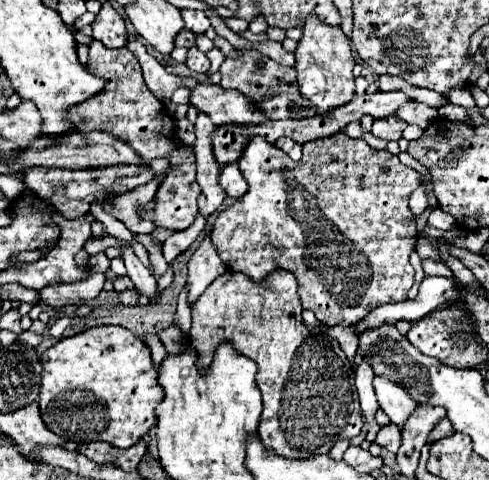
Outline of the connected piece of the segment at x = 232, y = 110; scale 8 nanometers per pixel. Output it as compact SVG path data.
M198 85L192 95L190 103L210 115L214 125L224 123L264 123L266 115L252 107L252 99L240 95L240 91L228 91L220 85Z

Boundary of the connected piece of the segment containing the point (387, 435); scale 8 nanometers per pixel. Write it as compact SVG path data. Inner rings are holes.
M386 425L386 427L382 427L382 429L378 431L374 443L386 447L390 453L396 453L398 447L400 447L400 439L402 439L400 429L398 429L396 425Z

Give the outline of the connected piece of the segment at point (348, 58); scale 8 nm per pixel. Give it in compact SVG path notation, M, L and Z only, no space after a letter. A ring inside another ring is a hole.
M310 15L308 21L302 25L302 39L294 51L296 57L296 71L298 71L298 87L300 95L304 95L312 105L318 107L320 115L326 115L330 109L348 103L354 95L354 75L352 69L356 65L350 39L340 31L340 27L328 27L320 23L316 15Z

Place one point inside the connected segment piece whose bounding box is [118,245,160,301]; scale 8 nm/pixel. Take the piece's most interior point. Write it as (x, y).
(145, 283)

